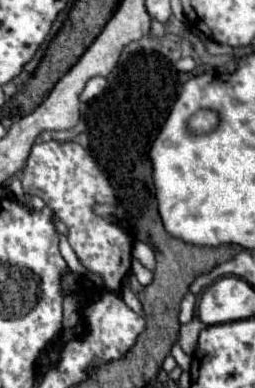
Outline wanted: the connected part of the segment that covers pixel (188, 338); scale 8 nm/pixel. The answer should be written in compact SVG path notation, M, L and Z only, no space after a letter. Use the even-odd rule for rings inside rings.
M194 318L192 322L188 322L188 324L184 324L184 326L180 328L178 344L182 346L182 350L184 350L186 354L192 354L192 352L196 350L196 346L198 346L198 334L200 334L200 330L204 330L204 328L206 328L206 324L200 322L198 318Z

